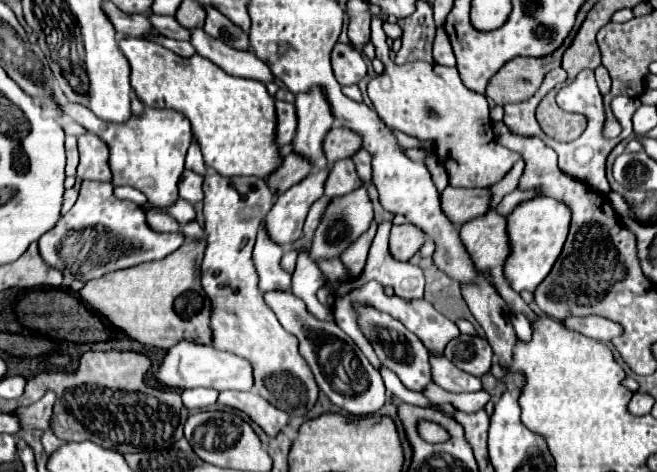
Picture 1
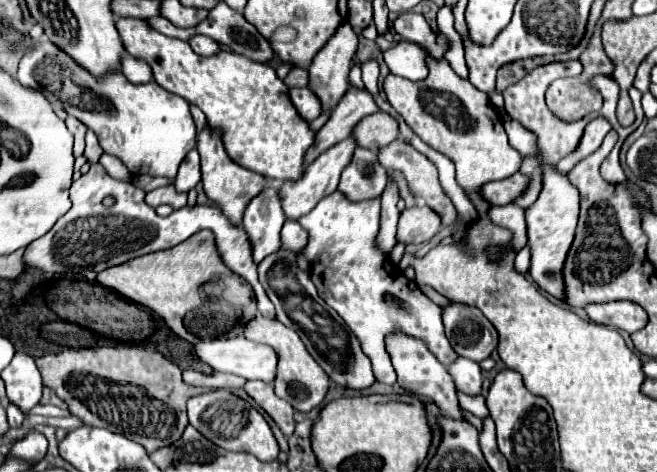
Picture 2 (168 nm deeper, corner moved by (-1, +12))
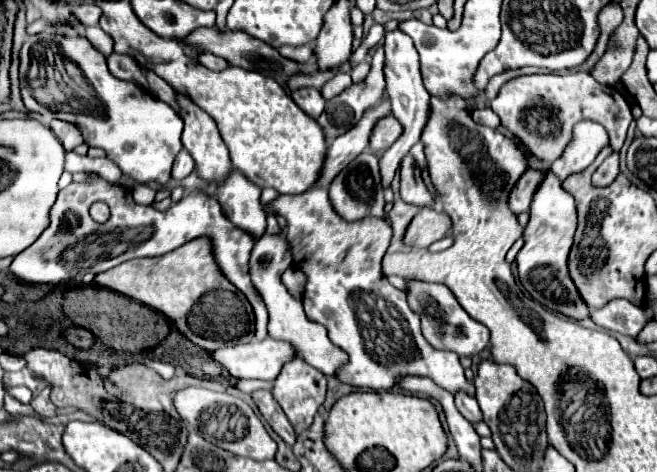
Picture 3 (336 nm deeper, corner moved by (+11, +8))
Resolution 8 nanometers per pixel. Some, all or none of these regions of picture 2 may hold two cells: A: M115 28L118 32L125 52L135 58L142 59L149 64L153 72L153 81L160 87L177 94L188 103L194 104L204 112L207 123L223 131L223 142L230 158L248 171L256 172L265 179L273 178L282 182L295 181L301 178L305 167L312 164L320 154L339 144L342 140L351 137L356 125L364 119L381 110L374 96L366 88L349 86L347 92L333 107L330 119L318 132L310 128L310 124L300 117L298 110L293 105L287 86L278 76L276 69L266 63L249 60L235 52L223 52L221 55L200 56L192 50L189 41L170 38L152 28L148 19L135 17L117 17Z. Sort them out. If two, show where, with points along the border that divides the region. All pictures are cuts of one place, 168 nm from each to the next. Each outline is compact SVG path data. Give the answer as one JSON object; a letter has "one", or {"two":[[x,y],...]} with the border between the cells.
{"A":{"two":[[317,132],[314,142],[305,152],[304,163],[306,165]]}}

